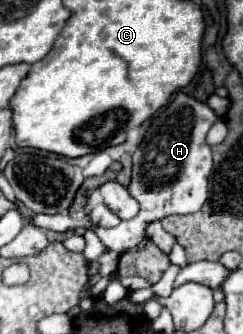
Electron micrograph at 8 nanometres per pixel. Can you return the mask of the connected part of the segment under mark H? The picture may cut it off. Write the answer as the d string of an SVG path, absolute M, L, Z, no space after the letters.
M177 92L171 104L155 114L141 146L133 154L133 176L129 184L129 194L139 202L139 214L133 220L121 220L115 228L99 228L93 226L87 216L71 218L69 214L33 214L33 224L53 232L67 232L71 228L83 226L97 232L103 244L117 254L131 250L141 240L145 240L145 230L151 222L175 214L193 214L205 204L209 196L207 182L213 168L211 146L205 142L205 136L217 120L217 114L207 104L195 100L193 96L187 96L185 92Z

